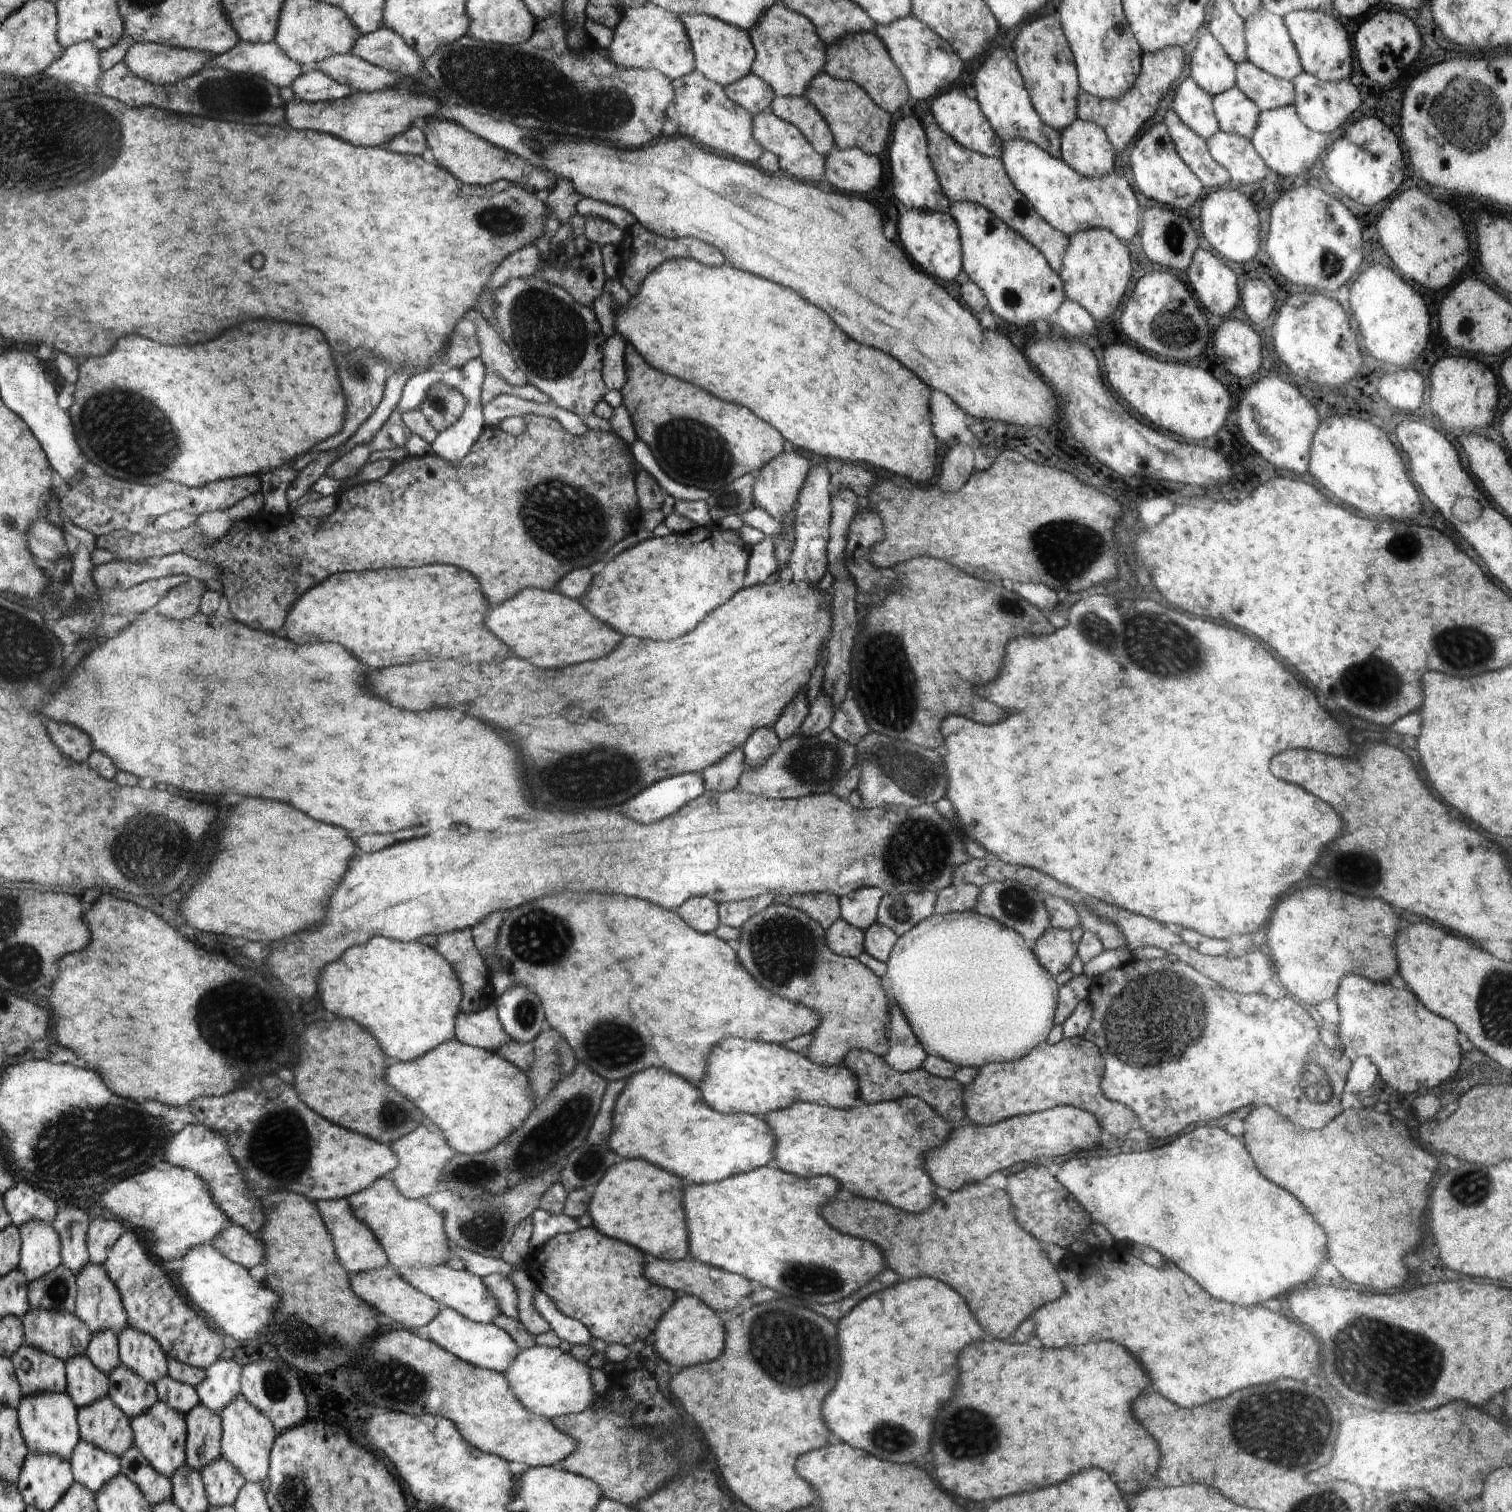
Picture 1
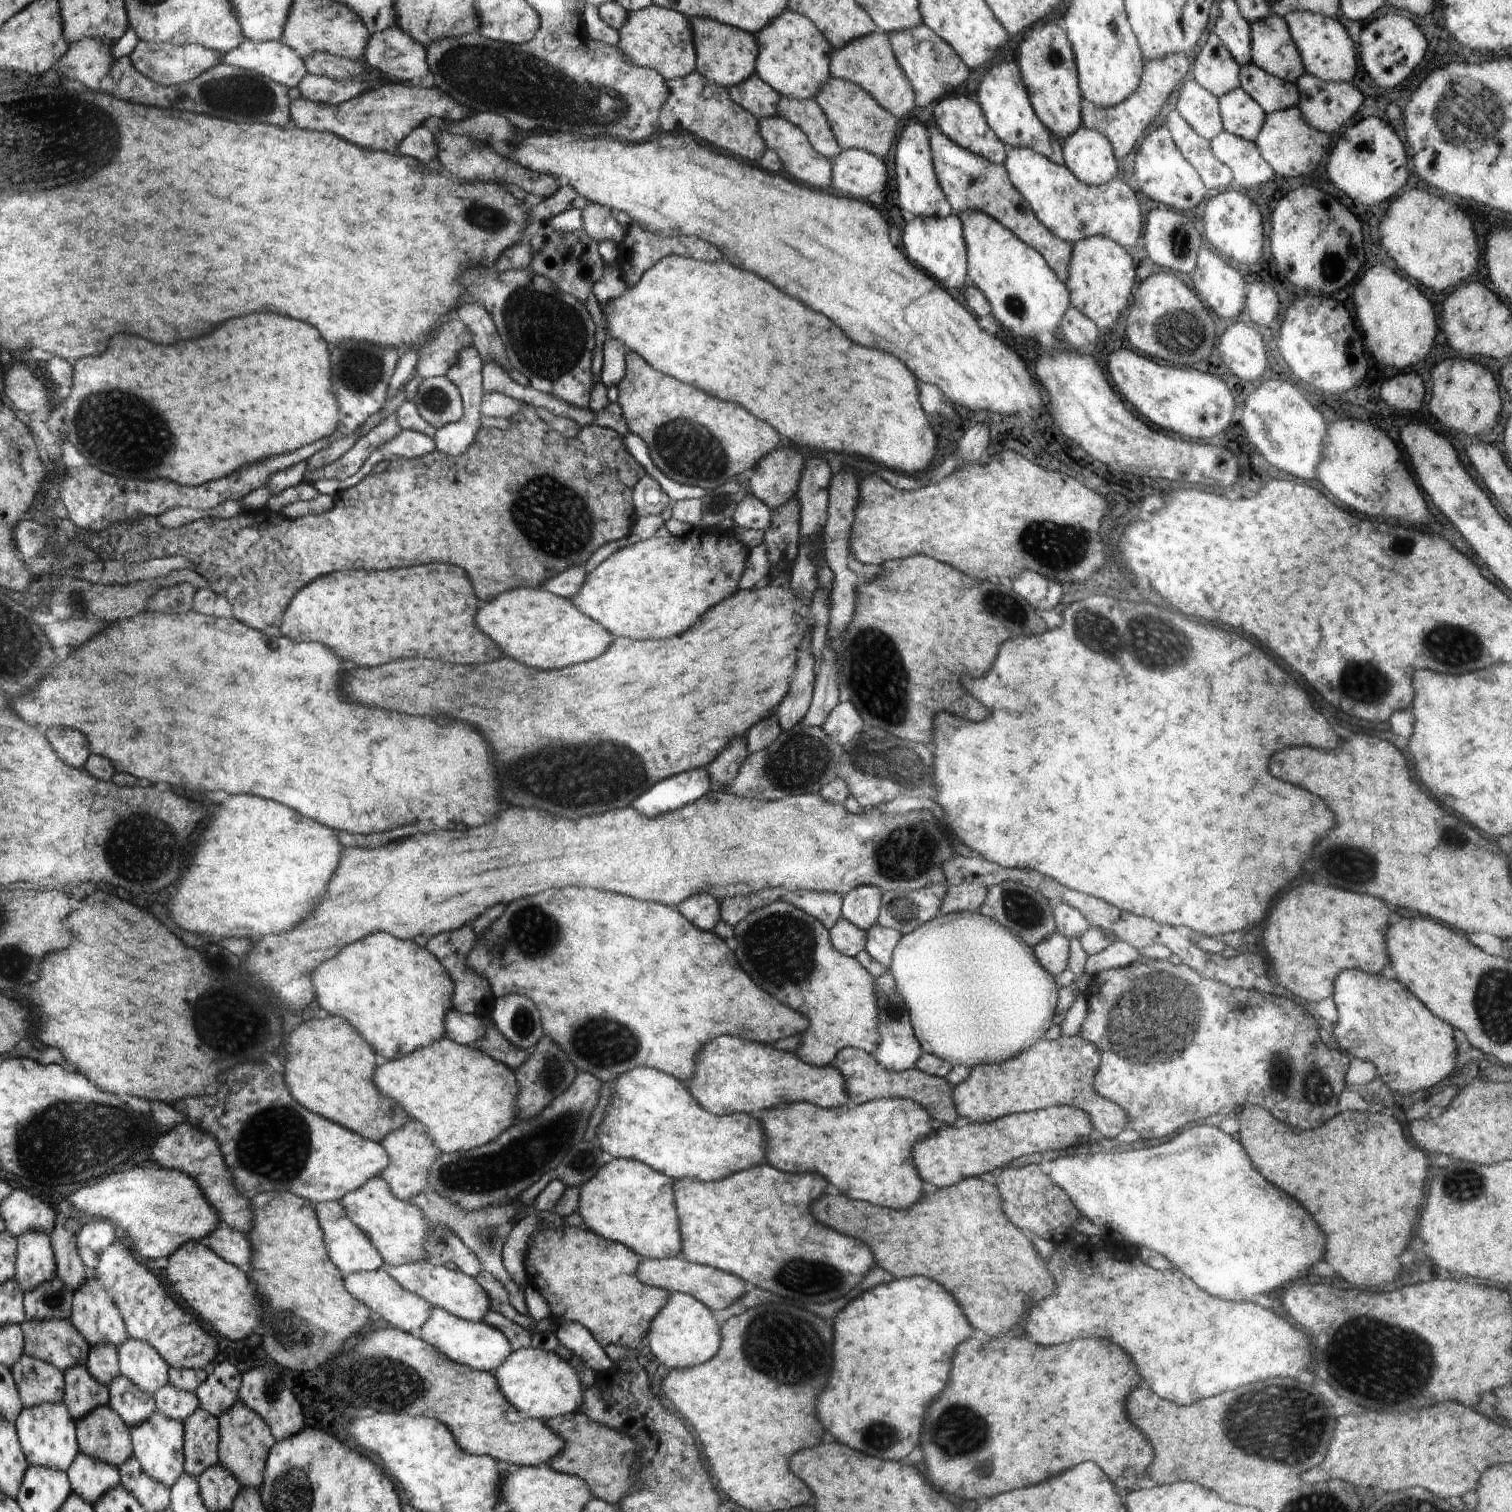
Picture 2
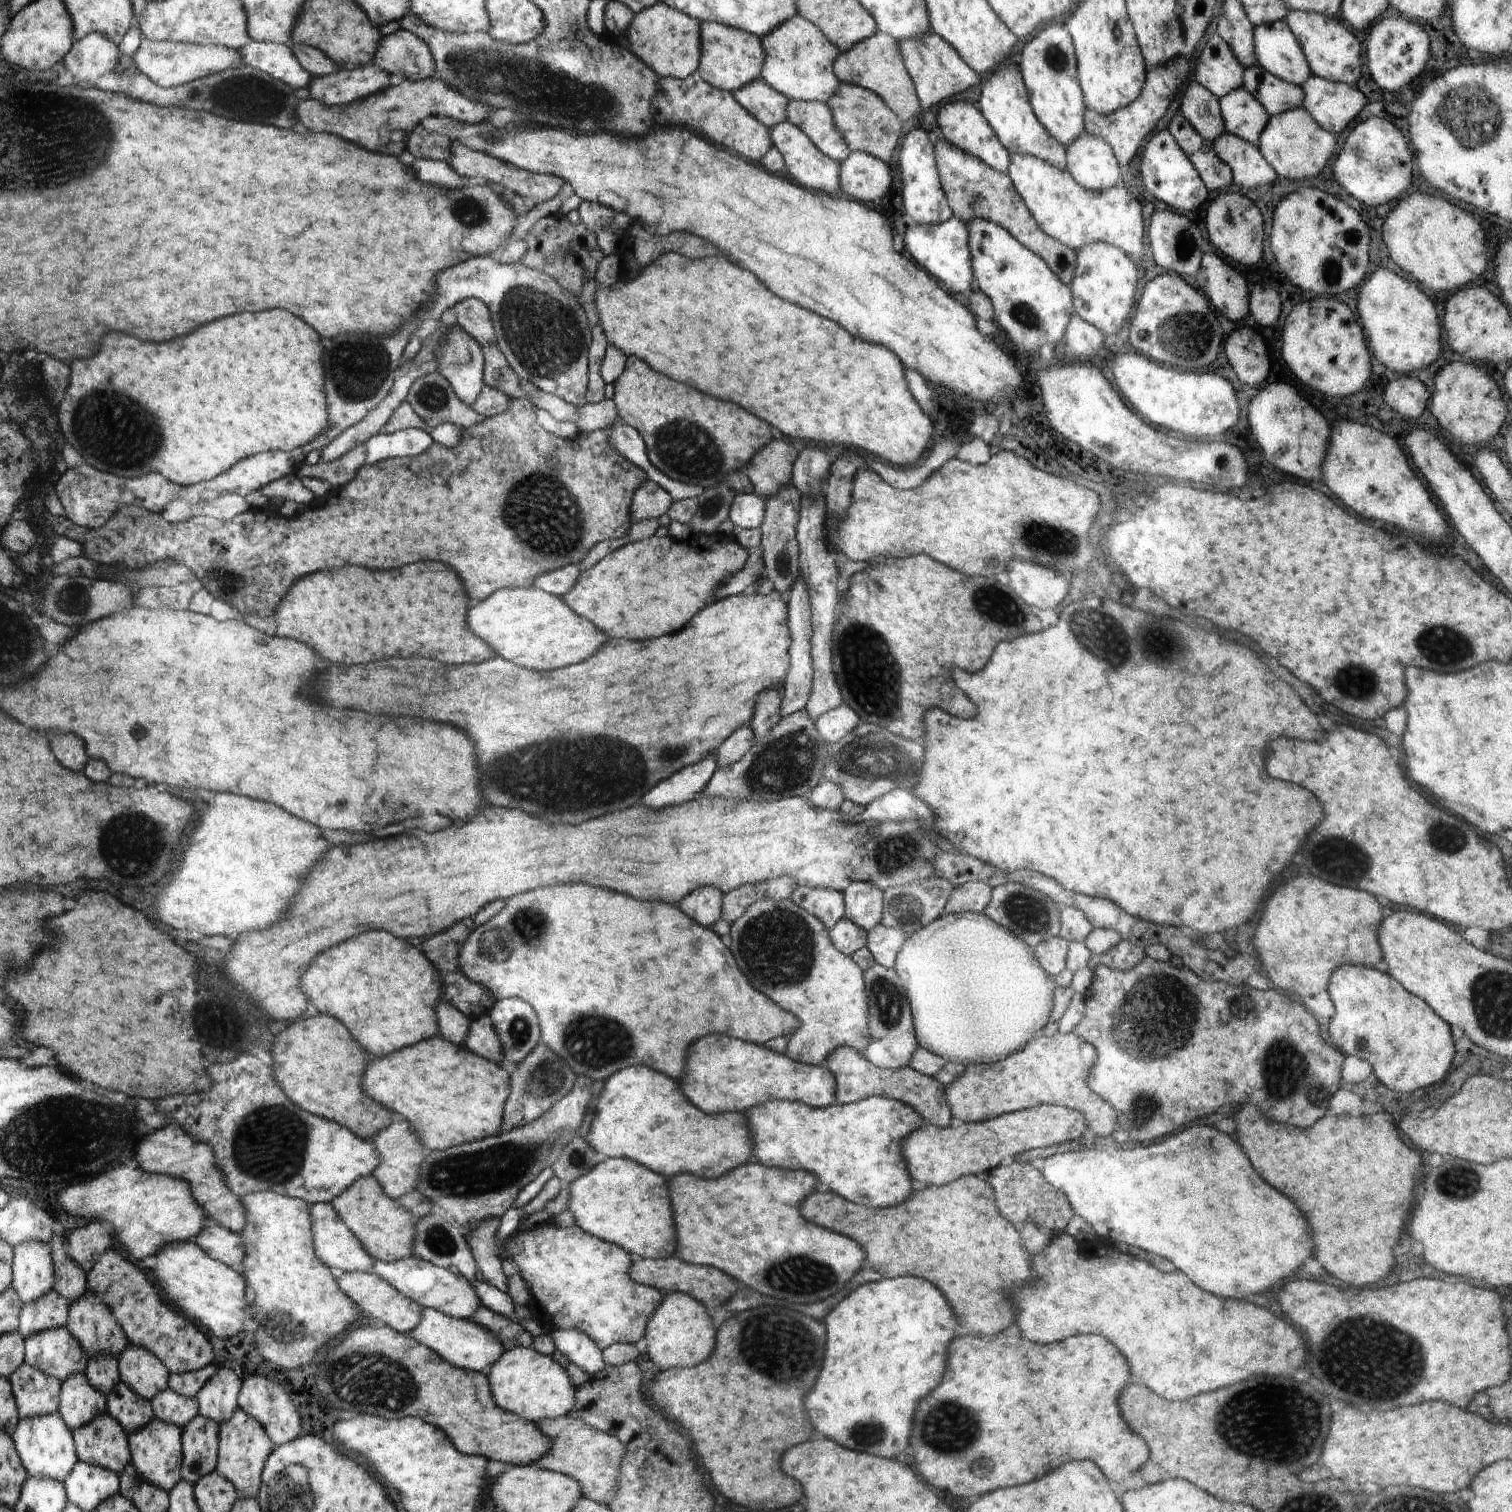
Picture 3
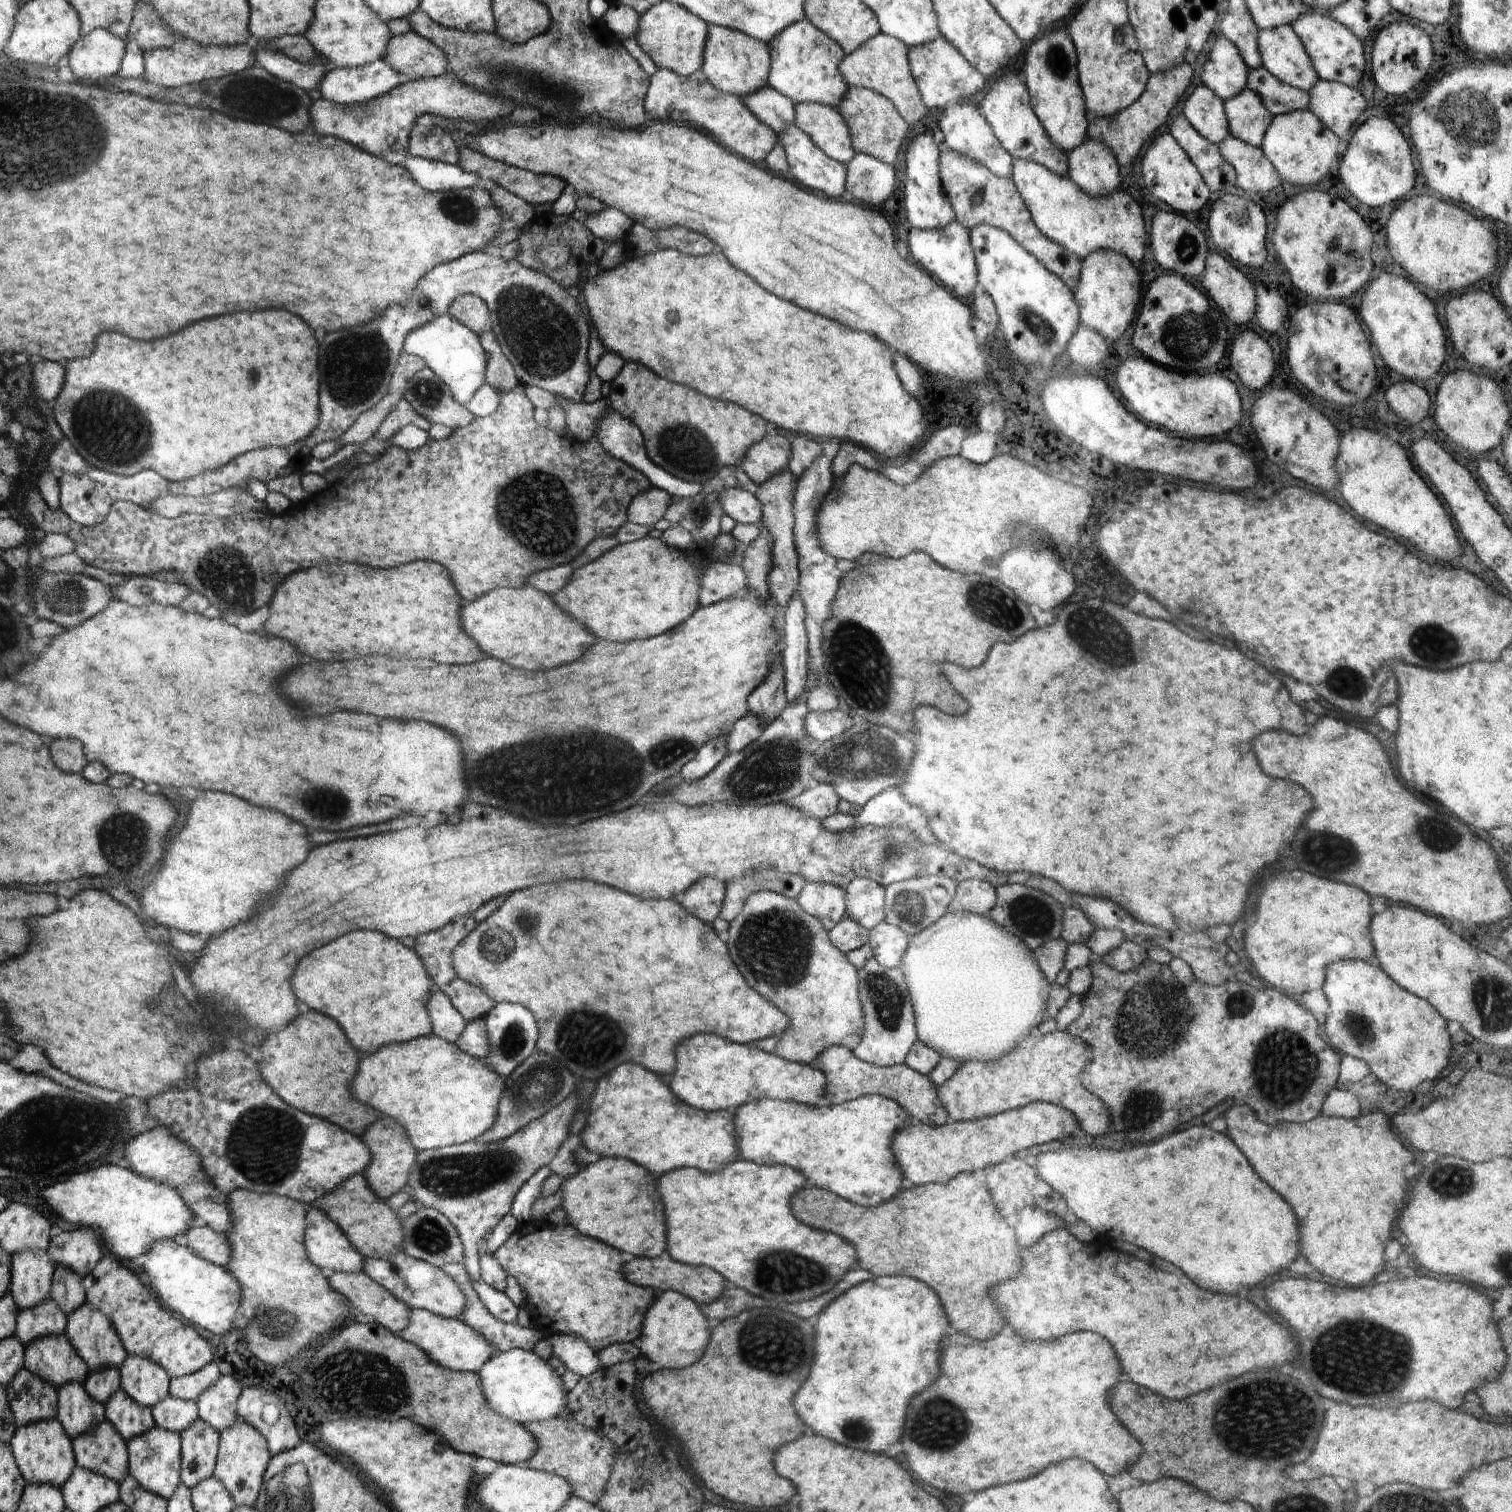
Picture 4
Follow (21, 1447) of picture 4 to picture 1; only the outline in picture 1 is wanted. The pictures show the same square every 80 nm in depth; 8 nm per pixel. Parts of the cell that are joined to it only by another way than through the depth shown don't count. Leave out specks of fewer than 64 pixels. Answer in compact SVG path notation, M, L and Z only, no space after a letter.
M44 1392L40 1396L25 1396L21 1406L17 1409L18 1426L24 1438L24 1444L29 1452L42 1452L42 1454L54 1454L60 1460L70 1461L80 1440L77 1424L77 1407L68 1394L56 1394L56 1392Z

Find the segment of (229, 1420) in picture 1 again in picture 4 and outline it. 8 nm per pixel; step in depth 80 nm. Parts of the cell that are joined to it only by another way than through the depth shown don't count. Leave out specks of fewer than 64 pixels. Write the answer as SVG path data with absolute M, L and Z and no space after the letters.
M237 1416L234 1424L220 1434L213 1475L227 1486L236 1505L254 1506L258 1495L261 1494L262 1476L264 1471L268 1470L271 1458L272 1452L270 1452L266 1436L254 1428L254 1425Z

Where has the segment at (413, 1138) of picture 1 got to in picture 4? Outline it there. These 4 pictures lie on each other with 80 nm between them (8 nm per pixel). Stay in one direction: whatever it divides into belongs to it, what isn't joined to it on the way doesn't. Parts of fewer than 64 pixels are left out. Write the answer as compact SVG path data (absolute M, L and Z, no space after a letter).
M386 1116L377 1120L363 1133L362 1140L373 1153L374 1160L365 1169L364 1176L367 1183L374 1188L374 1192L384 1201L406 1188L407 1181L418 1158L418 1150L407 1140L405 1128L397 1120Z

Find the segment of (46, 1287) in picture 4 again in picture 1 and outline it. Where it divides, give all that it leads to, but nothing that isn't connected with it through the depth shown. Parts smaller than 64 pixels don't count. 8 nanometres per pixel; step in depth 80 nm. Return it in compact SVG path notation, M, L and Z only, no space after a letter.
M28 1220L20 1227L20 1261L18 1270L26 1276L28 1282L40 1280L61 1267L60 1238L53 1224L44 1224L36 1220Z

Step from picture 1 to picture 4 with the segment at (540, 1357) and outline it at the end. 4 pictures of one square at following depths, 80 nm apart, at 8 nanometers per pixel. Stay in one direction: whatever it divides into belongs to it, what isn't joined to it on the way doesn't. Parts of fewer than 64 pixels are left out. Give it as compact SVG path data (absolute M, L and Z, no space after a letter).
M513 1348L501 1352L488 1360L476 1374L481 1378L483 1393L485 1399L489 1402L489 1407L500 1416L514 1419L523 1425L526 1423L540 1423L543 1420L560 1416L569 1404L566 1392L564 1392L564 1398L562 1398L562 1378L558 1376L558 1372L554 1368L548 1366L548 1362L544 1362L539 1355L536 1356L534 1350Z

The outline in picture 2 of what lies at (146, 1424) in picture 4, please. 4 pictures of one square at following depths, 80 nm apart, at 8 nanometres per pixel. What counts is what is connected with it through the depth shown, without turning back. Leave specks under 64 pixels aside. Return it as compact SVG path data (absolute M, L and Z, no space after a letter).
M122 1374L109 1384L109 1396L109 1406L132 1428L145 1423L157 1411L155 1396L143 1391Z

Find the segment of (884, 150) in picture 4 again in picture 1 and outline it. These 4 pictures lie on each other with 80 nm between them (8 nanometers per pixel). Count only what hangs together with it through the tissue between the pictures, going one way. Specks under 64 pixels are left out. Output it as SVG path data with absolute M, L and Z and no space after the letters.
M825 71L820 72L810 82L810 88L806 90L804 97L822 114L826 124L834 136L835 147L840 149L860 148L863 152L878 156L886 144L891 141L892 116L879 108L874 100L857 83L847 80L837 80L829 76Z

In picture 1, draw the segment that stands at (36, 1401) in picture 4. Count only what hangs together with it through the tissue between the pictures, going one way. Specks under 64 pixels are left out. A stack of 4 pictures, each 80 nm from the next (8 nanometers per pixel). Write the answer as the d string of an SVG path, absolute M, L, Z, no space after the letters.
M22 1345L10 1357L23 1396L40 1396L44 1392L64 1394L68 1388L65 1362L38 1348Z

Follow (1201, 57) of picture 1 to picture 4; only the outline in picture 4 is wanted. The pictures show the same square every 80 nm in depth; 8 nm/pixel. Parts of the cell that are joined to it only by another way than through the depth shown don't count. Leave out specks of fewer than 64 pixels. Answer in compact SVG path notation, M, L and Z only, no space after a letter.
M1225 36L1218 37L1202 70L1202 82L1223 101L1247 88L1250 69Z

